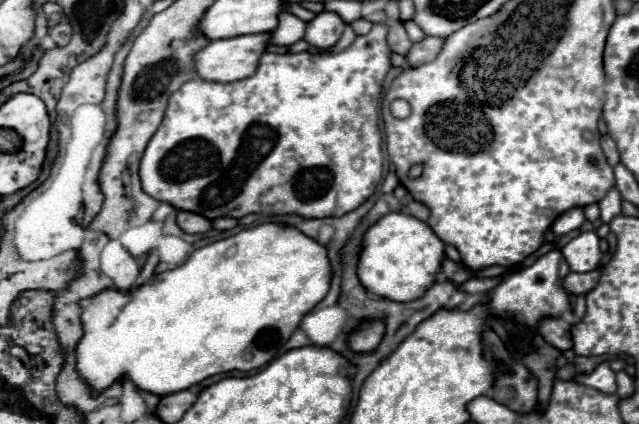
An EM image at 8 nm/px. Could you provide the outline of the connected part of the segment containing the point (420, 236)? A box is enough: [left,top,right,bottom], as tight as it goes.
[356,211,444,301]

